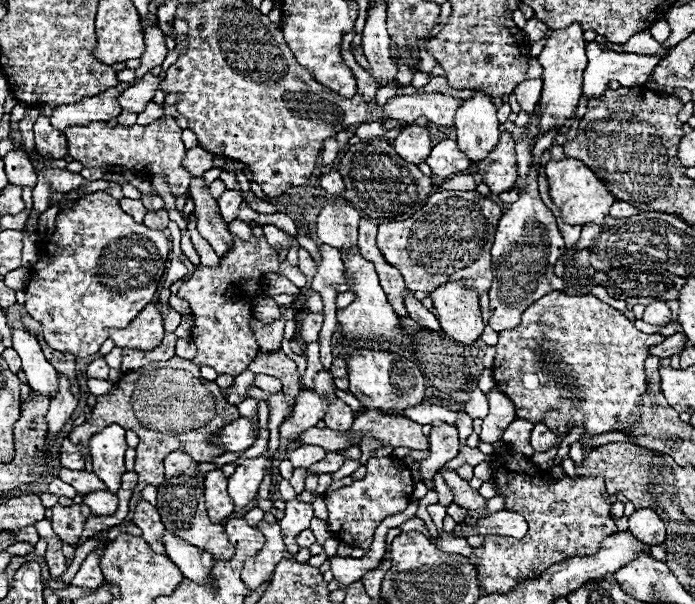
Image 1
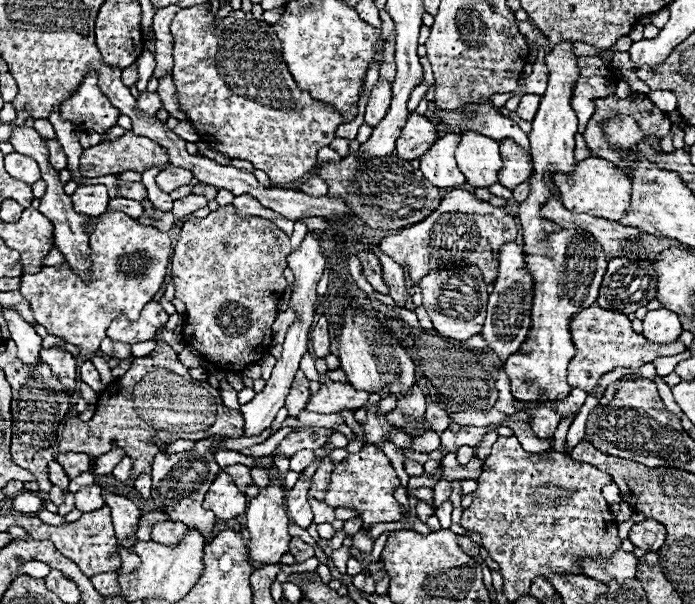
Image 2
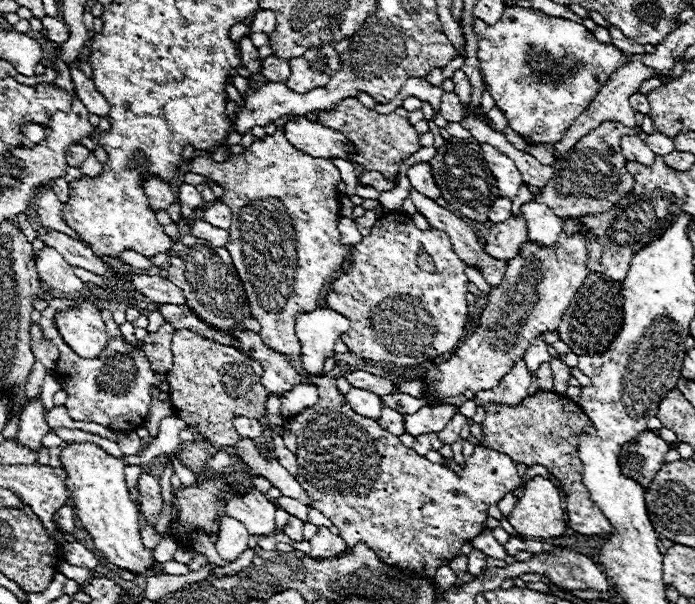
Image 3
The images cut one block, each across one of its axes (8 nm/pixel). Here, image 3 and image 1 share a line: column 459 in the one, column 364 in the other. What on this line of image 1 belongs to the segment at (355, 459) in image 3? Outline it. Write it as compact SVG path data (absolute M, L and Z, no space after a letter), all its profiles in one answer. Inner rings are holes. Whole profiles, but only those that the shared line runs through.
M392 456L370 458L364 478L354 480L352 484L342 486L342 488L324 496L324 502L330 512L328 526L330 526L332 536L336 540L340 540L342 544L358 546L368 552L370 544L372 544L374 530L378 528L378 524L384 518L406 510L406 506L412 498L412 490L414 490L414 480L412 480L410 468L402 460L392 458Z

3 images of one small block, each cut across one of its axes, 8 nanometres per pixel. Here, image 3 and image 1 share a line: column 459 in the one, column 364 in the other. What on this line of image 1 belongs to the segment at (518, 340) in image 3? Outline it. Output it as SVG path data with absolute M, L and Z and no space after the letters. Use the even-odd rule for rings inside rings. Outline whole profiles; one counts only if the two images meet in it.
M358 348L348 360L350 392L368 408L384 414L398 416L402 410L422 404L424 400L424 376L418 366L394 352L380 352L372 348Z

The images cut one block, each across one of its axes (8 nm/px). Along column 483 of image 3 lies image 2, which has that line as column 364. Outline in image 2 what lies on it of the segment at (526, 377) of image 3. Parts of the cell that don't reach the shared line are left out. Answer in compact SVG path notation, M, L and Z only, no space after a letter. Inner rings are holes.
M322 384L316 394L310 396L306 410L318 414L334 414L344 410L356 410L366 406L368 392L358 392L350 384Z

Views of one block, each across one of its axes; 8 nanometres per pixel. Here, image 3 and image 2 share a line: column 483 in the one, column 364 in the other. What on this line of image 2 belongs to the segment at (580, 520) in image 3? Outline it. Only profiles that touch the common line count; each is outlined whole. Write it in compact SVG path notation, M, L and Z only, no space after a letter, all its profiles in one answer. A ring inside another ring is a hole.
M366 404L364 408L368 410L368 418L362 422L366 444L380 446L382 442L386 442L386 434L392 432L394 426L386 424L384 416L376 416L376 404Z

